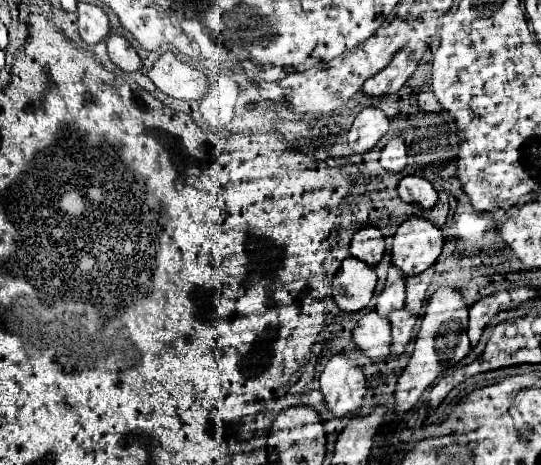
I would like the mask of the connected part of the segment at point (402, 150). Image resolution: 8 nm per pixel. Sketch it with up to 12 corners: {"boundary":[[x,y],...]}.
{"boundary":[[402,137],[390,139],[380,153],[382,169],[402,173],[408,147]]}

